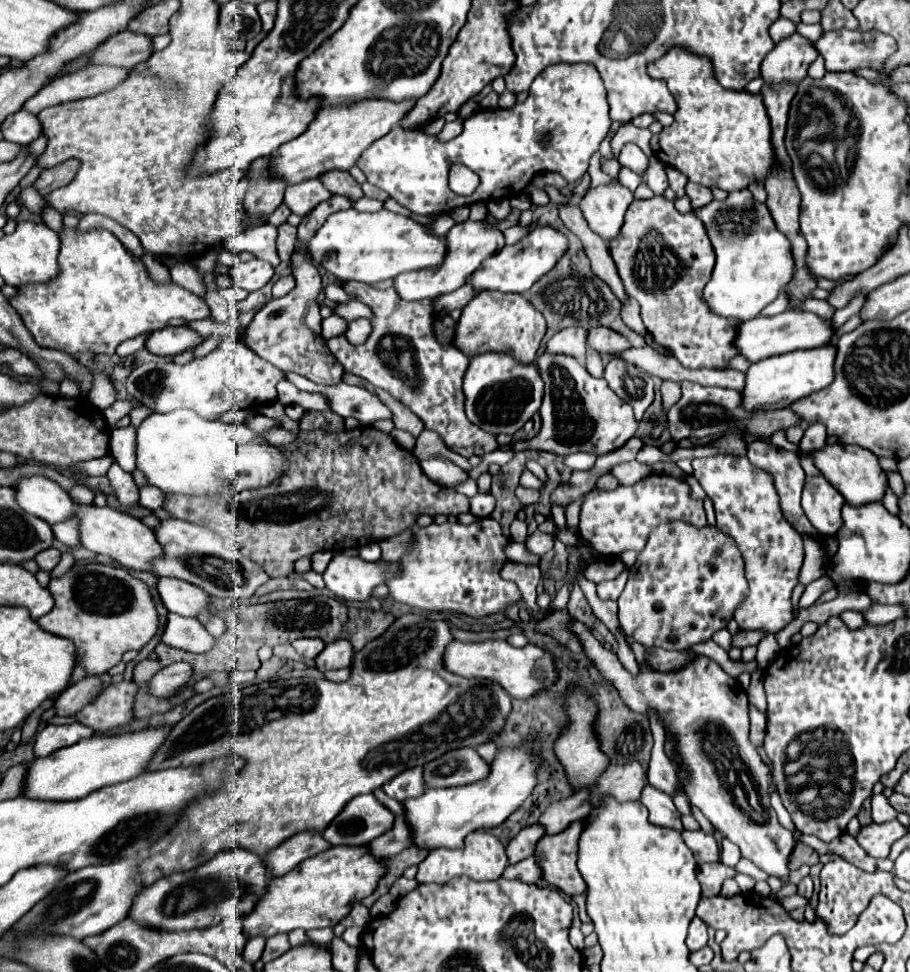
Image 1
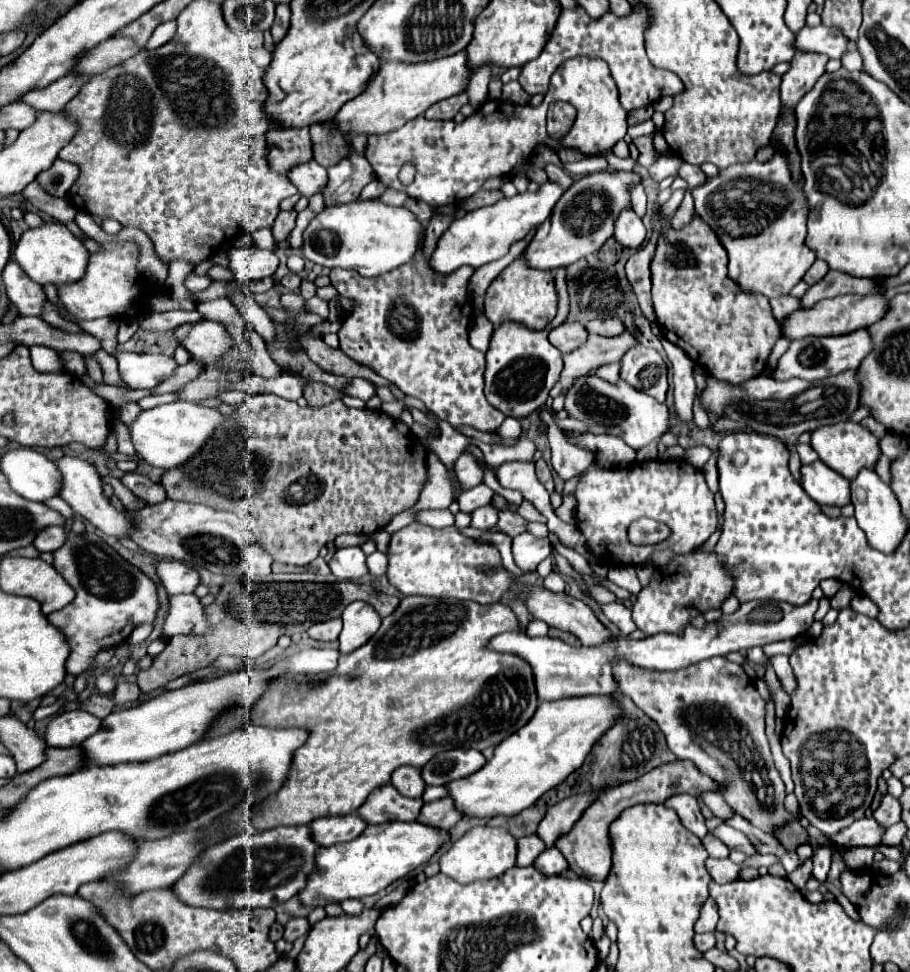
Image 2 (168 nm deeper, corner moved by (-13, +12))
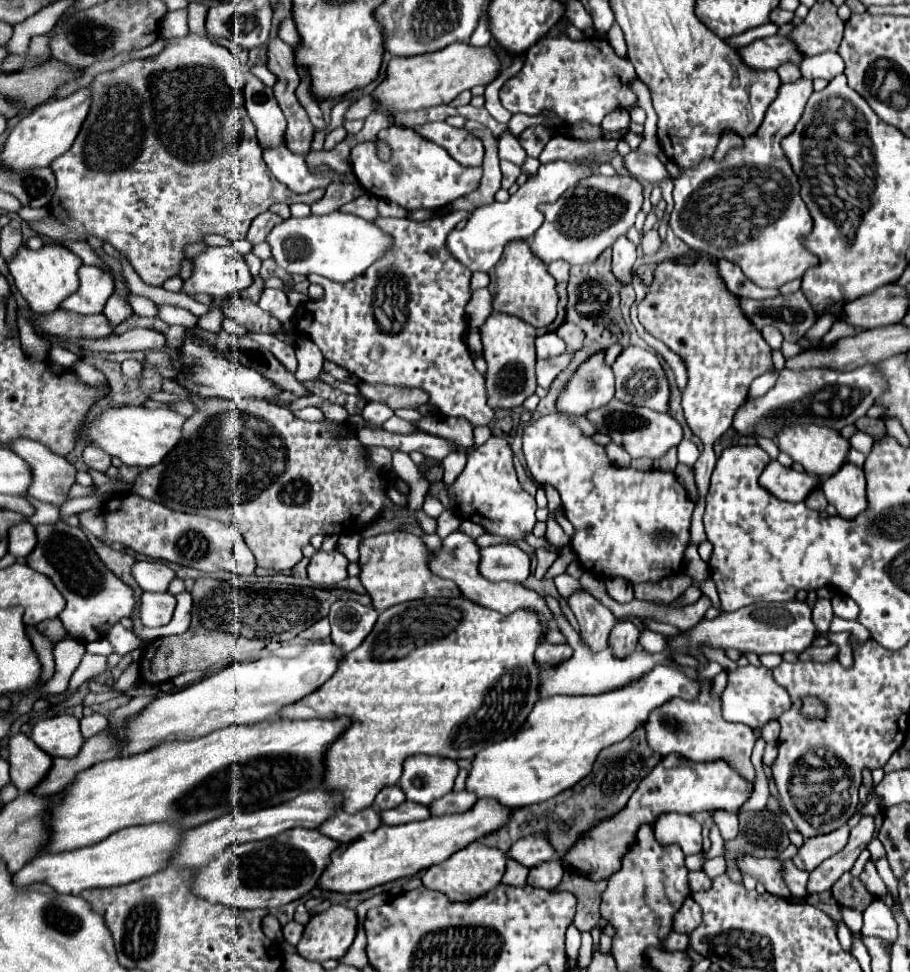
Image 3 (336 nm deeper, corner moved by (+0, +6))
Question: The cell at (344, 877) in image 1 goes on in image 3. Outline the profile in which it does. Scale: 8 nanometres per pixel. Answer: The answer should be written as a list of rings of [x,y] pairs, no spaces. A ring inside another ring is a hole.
[[[479,799],[469,811],[455,813],[455,815],[441,815],[429,817],[425,821],[413,821],[403,825],[381,825],[381,829],[373,833],[365,833],[353,843],[341,845],[333,857],[329,869],[321,875],[321,887],[341,893],[357,893],[365,891],[399,877],[411,877],[431,865],[437,865],[451,857],[455,851],[467,847],[469,843],[499,831],[511,819],[513,809],[505,809],[499,801],[493,799]]]

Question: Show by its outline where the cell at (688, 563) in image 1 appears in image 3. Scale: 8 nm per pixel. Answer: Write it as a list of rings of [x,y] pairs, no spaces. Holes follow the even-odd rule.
[[[623,621],[615,625],[615,629],[609,633],[609,649],[617,659],[625,659],[633,649],[637,647],[639,631],[631,621]]]

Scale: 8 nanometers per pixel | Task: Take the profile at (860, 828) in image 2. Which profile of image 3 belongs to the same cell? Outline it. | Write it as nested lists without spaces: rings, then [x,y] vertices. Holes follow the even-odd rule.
[[[843,825],[841,829],[837,829],[833,833],[805,839],[805,843],[799,847],[797,855],[791,857],[791,861],[795,863],[797,869],[811,873],[821,861],[839,853],[845,847],[847,839],[849,839],[849,827],[847,825]]]

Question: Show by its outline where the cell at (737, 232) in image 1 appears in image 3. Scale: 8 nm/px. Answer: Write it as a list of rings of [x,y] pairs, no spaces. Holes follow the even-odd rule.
[[[801,77],[795,83],[781,85],[777,99],[769,105],[759,129],[753,135],[743,137],[743,147],[731,149],[721,161],[715,161],[713,157],[709,157],[709,159],[703,159],[697,167],[691,167],[691,169],[679,167],[679,177],[673,179],[675,209],[669,221],[669,227],[673,229],[673,233],[681,241],[685,241],[693,251],[699,249],[739,265],[745,277],[749,277],[759,287],[779,289],[787,281],[801,279],[811,265],[815,267],[819,263],[819,259],[811,251],[807,251],[805,245],[801,243],[801,237],[811,233],[809,229],[813,229],[813,219],[799,195],[799,179],[793,173],[791,163],[785,157],[781,147],[781,139],[793,133],[797,121],[805,111],[805,105],[811,93],[813,93],[813,81],[805,77]]]

